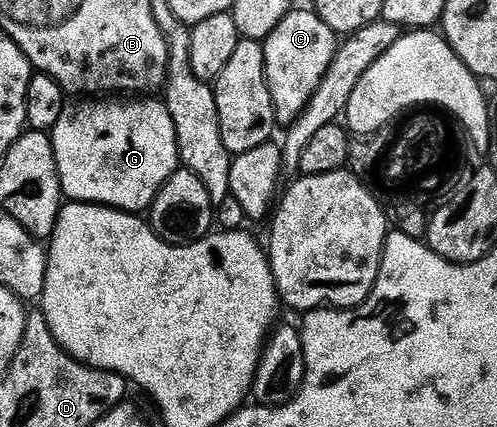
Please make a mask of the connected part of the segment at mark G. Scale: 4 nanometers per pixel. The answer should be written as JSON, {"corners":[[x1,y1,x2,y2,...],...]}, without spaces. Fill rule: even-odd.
{"corners":[[85,98,70,103,51,133,57,159,57,173,61,179,62,193,70,201,100,204,122,212,144,213,152,208,159,190,179,167,177,135,167,106,153,98,121,98,108,104,108,99]]}

